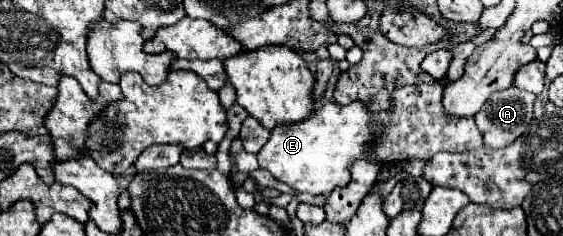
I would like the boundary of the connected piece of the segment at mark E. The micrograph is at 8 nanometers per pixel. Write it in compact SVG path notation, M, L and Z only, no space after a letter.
M419 83L397 87L391 93L389 111L373 113L369 105L325 103L309 119L281 125L271 131L269 141L257 153L259 167L273 173L277 181L287 183L297 193L329 195L335 187L345 187L351 179L351 165L357 159L369 159L381 167L409 159L431 159L439 151L465 153L483 147L473 117L447 117L443 113L443 85Z

